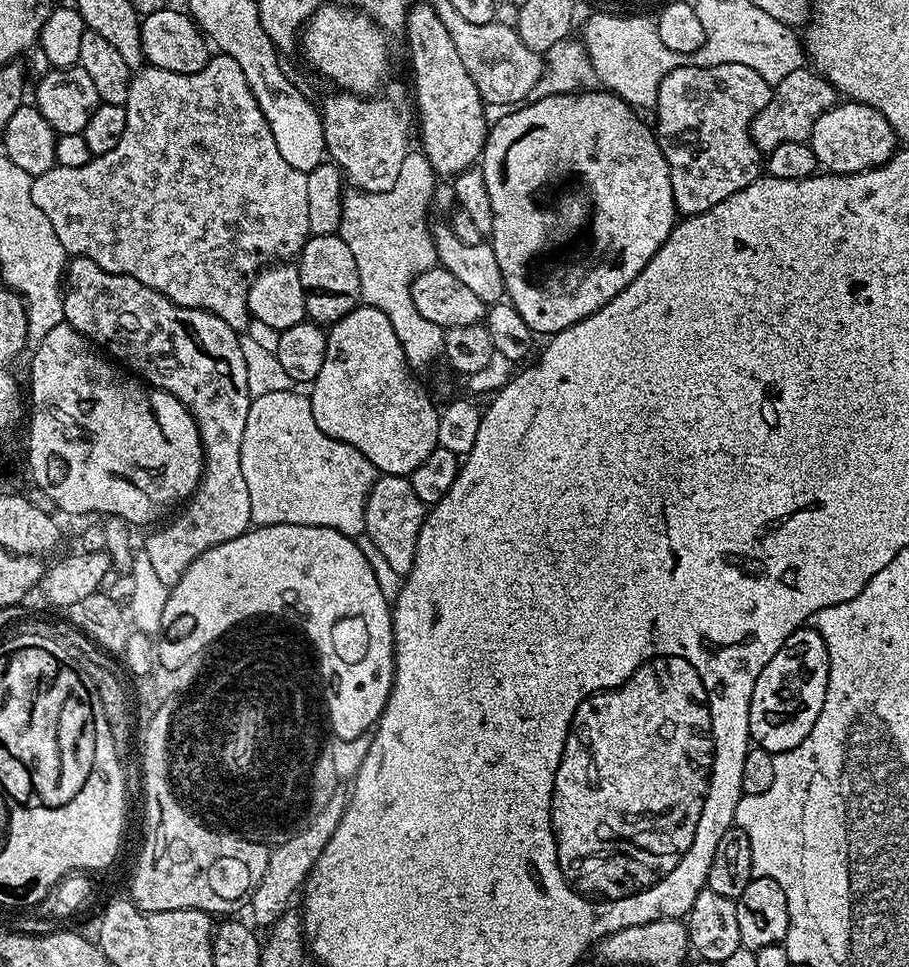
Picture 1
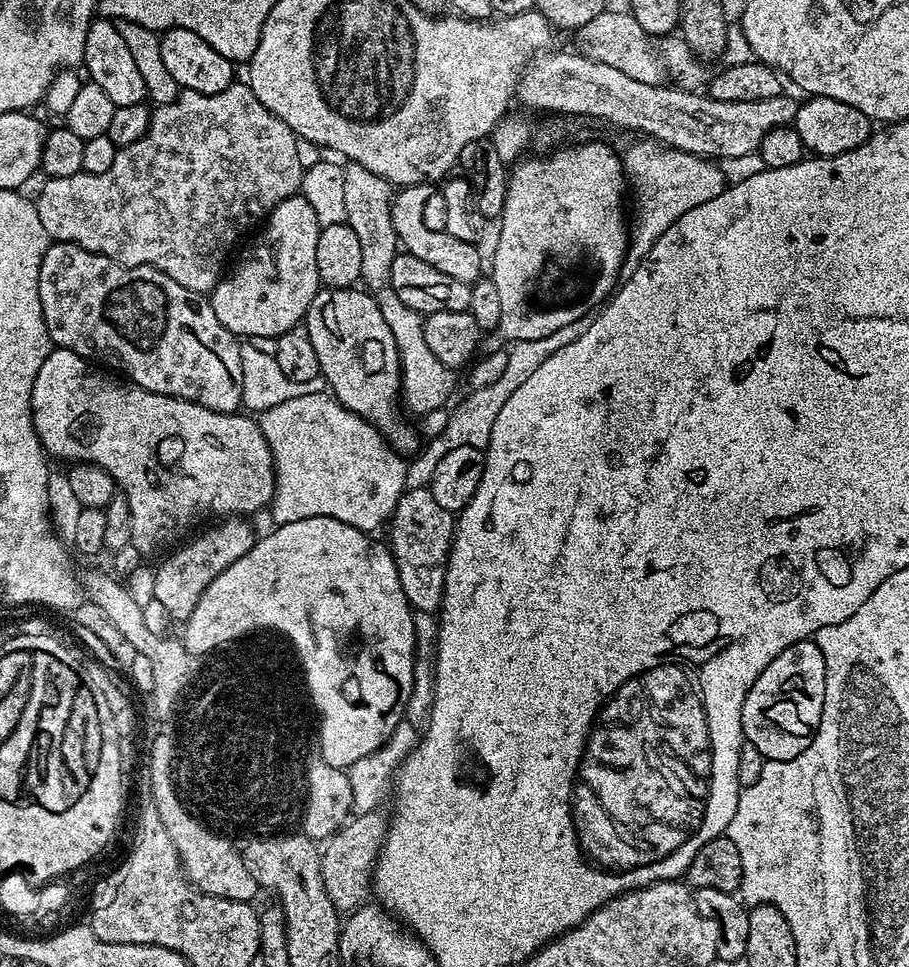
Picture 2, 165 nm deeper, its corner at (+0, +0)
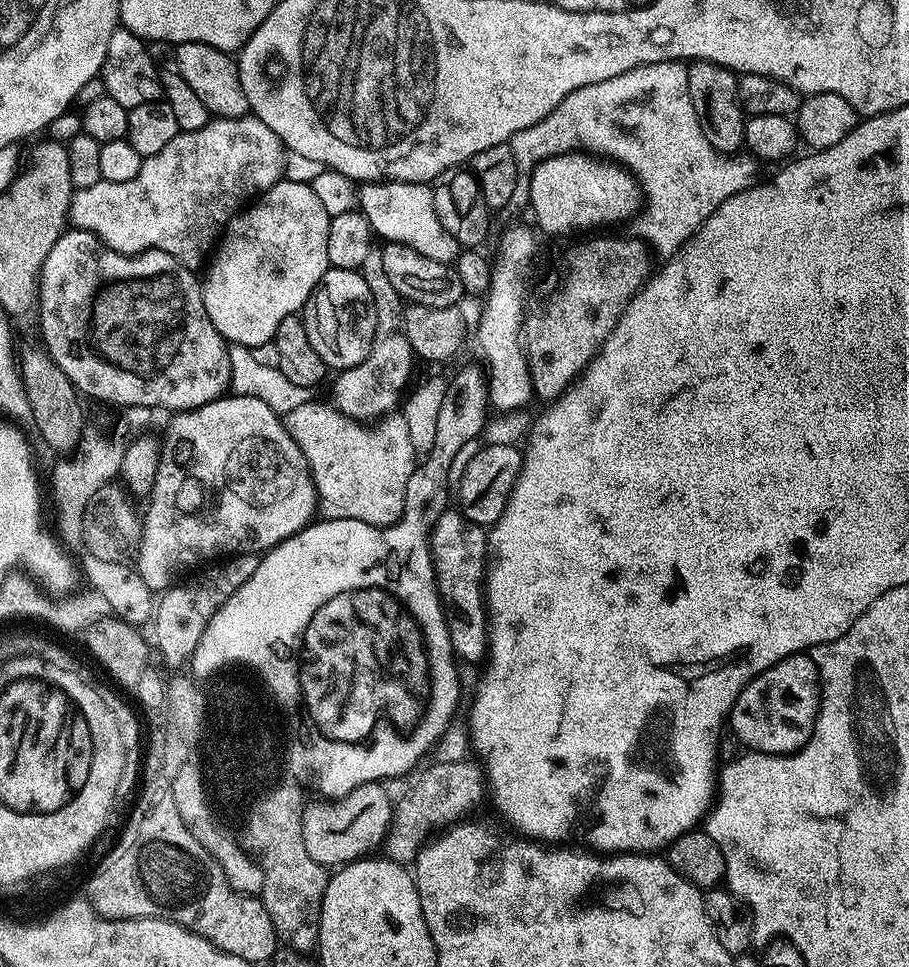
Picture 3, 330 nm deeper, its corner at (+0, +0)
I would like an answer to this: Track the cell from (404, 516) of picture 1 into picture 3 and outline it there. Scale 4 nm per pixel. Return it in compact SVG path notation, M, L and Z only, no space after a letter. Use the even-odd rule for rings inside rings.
M446 510L432 525L427 539L436 572L436 591L441 601L447 602L450 608L452 603L453 610L461 616L453 615L448 621L452 651L463 663L465 660L468 664L479 665L485 657L488 641L486 594L482 589L486 580L486 557L490 552L485 529L479 524L471 524L459 510Z

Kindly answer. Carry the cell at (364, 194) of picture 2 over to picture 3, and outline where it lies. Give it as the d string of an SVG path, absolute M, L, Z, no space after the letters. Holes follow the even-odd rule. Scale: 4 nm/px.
M374 248L368 254L360 269L374 300L377 324L371 352L362 363L341 371L332 388L333 405L352 419L368 420L387 415L393 411L402 388L407 384L412 372L415 353L406 338L404 330L405 301L390 283L383 269L382 249ZM372 416L371 418L368 418Z

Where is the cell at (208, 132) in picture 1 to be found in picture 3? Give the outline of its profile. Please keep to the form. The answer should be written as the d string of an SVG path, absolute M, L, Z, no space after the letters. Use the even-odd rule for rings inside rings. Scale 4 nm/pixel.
M249 114L238 118L230 118L229 116L212 118L200 130L180 132L174 138L170 138L169 144L163 150L158 150L158 154L144 157L138 174L134 178L130 178L130 182L106 182L101 179L89 188L75 189L72 194L72 204L68 207L68 218L79 231L93 232L104 243L106 248L112 248L114 251L122 253L123 256L135 256L138 252L148 252L152 248L157 248L173 256L183 268L196 270L199 269L200 263L203 265L209 259L210 253L217 247L228 221L237 212L241 211L245 205L255 201L257 197L281 181L285 175L284 156L286 157L286 149L278 138L278 134L274 134L274 130L270 130L270 126L266 126L266 122L262 122L256 116Z

